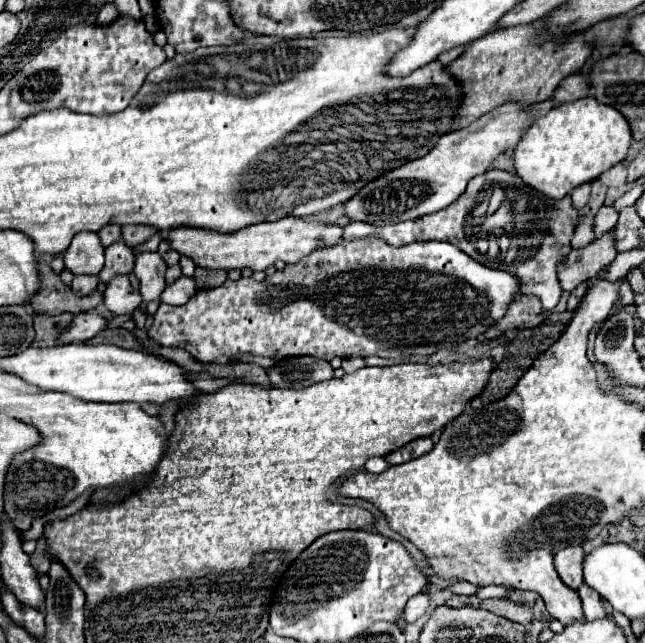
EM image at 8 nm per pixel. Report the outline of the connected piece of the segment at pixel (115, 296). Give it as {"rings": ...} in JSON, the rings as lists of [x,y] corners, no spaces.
{"rings":[[[116,276],[106,286],[104,304],[112,314],[132,314],[142,304],[142,296],[130,286],[128,276]]]}

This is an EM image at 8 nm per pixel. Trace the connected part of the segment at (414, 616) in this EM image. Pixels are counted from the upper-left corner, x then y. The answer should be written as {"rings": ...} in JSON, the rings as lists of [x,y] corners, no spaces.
{"rings":[[[418,594],[410,602],[406,602],[406,608],[402,612],[402,620],[406,624],[412,624],[426,612],[426,608],[428,608],[428,596],[426,594]]]}

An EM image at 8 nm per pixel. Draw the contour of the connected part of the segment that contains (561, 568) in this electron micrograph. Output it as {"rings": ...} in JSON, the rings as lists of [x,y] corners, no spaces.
{"rings":[[[582,546],[564,548],[554,556],[556,572],[560,574],[562,582],[566,586],[570,586],[572,590],[578,590],[584,584],[584,580],[582,580],[582,560],[584,560]]]}

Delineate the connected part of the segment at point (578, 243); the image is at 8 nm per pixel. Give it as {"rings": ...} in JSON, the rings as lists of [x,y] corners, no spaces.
{"rings":[[[584,218],[572,238],[572,248],[584,248],[594,240],[594,230],[592,230],[592,218]]]}

